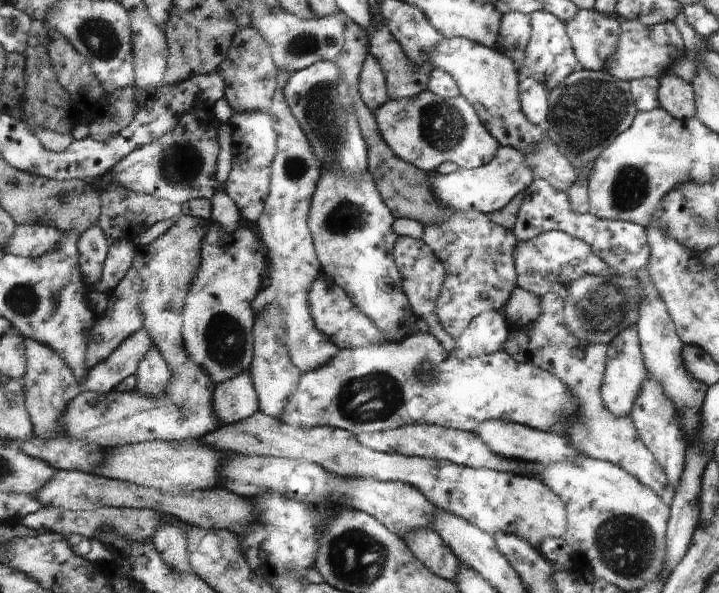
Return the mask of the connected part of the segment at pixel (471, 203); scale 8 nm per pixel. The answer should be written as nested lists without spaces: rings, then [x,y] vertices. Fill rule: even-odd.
[[[500,147],[496,157],[487,165],[476,169],[459,169],[458,171],[441,174],[437,171],[427,173],[427,180],[433,187],[433,194],[441,202],[441,206],[448,210],[474,210],[478,213],[494,212],[505,209],[516,194],[524,194],[526,186],[533,185],[532,168],[530,168],[521,151],[511,147]]]

